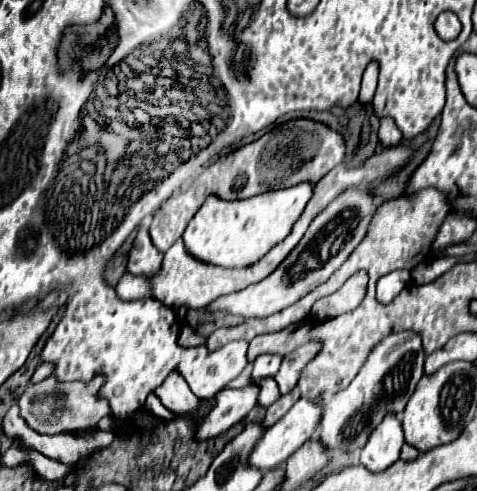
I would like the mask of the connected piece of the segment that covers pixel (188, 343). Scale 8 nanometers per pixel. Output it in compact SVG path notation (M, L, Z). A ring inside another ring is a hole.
M182 326L180 346L184 346L184 348L194 348L194 346L202 346L202 344L206 344L206 338L204 338L204 336L200 336L200 334L198 334L196 330L192 330L192 328L184 330L184 326Z

